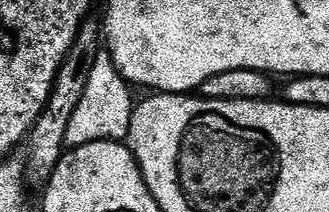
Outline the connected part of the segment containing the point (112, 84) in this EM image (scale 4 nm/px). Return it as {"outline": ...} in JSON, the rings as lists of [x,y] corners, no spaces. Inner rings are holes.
{"outline":[[[101,52],[94,60],[94,68],[90,68],[90,80],[86,84],[86,92],[82,92],[82,101],[70,119],[70,128],[66,128],[67,145],[75,148],[95,142],[124,142],[130,132],[134,109],[132,93],[133,87],[120,74],[112,55]]]}

